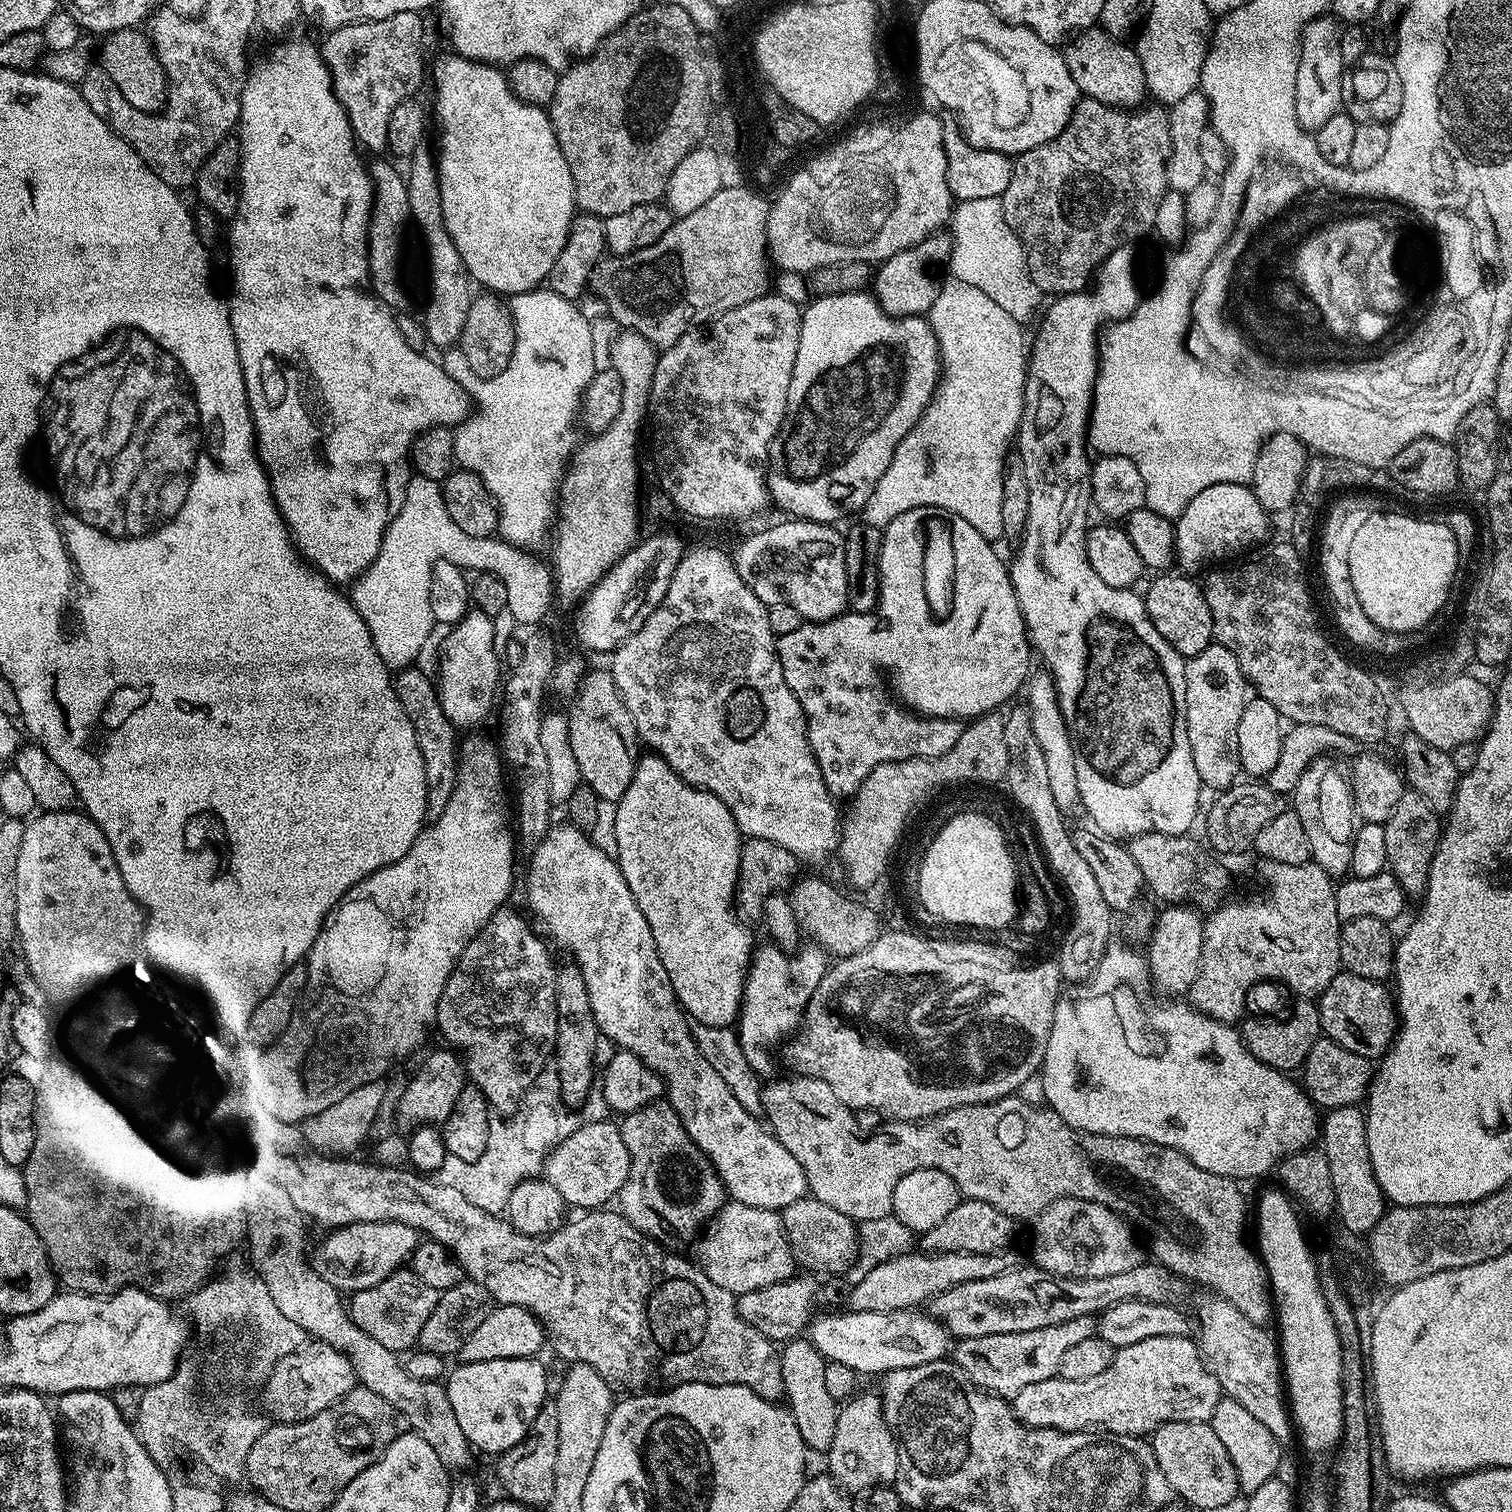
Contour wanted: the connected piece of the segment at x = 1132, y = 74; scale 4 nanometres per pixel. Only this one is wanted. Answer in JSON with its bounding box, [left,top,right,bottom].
[1064,30,1146,110]

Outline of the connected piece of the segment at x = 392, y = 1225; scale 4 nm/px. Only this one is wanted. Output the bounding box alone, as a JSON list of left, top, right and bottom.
[310,1222,418,1294]

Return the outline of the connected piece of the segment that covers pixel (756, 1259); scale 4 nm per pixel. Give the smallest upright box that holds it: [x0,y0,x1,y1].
[694,1203,798,1294]

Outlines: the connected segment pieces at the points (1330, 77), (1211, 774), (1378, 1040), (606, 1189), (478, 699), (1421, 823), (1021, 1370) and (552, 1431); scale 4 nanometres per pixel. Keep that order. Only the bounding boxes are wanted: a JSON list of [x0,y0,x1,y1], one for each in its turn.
[[1294,18,1346,130],[1186,643,1246,790],[1318,971,1398,1058],[543,1118,630,1210],[438,607,502,729],[1383,790,1441,897],[954,1317,1098,1398],[496,1402,558,1510]]

